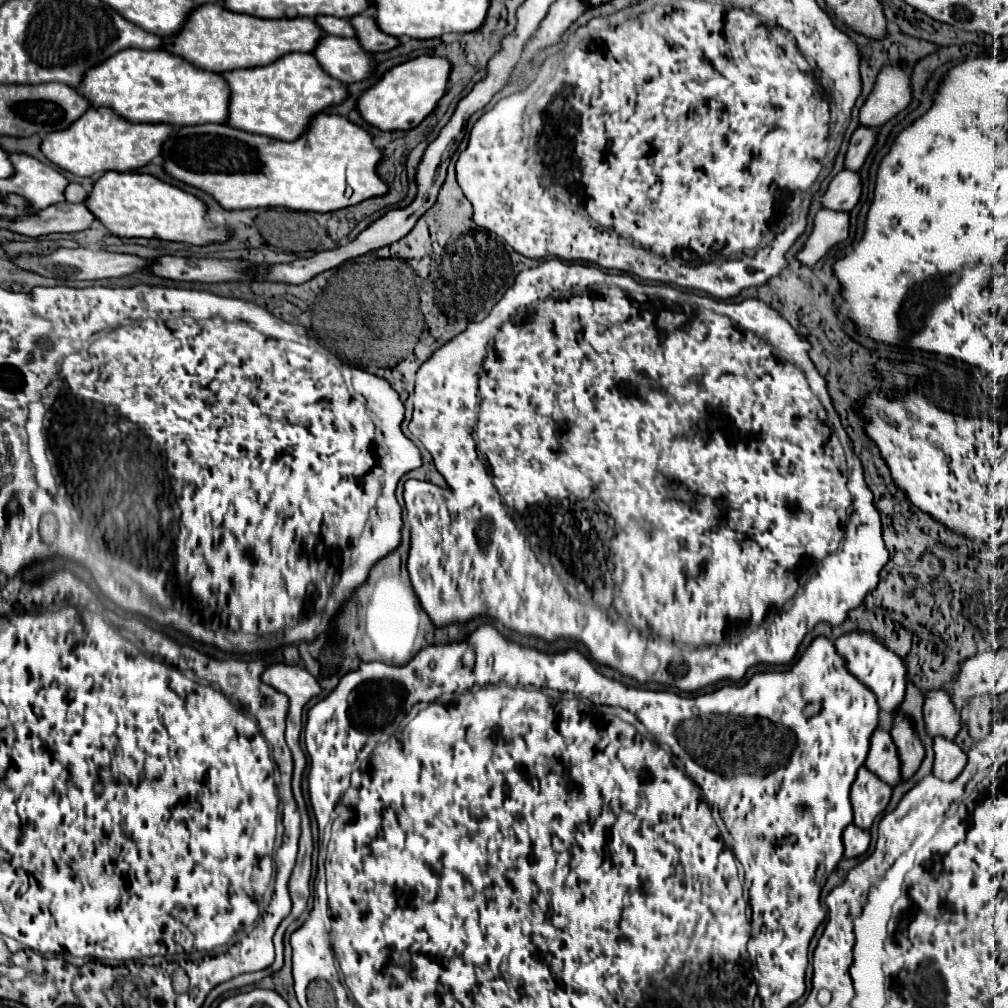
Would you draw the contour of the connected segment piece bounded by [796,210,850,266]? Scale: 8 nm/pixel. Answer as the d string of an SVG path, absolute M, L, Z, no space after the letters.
M820 210L814 216L814 226L806 238L804 248L796 254L796 260L806 266L814 266L834 244L840 244L848 238L850 216L846 212L824 212Z

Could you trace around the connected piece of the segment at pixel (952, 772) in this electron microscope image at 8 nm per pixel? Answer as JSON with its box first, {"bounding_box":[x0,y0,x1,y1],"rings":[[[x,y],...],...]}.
{"bounding_box":[932,740,966,782],"rings":[[[934,740],[934,768],[932,774],[944,782],[956,780],[964,770],[966,754],[950,740]]]}

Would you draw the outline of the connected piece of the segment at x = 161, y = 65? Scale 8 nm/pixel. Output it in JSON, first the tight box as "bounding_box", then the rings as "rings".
{"bounding_box":[78,48,230,126],"rings":[[[138,48],[122,50],[110,60],[106,60],[104,64],[90,68],[78,92],[84,98],[92,100],[94,108],[108,106],[130,122],[152,122],[152,124],[162,122],[162,124],[172,124],[172,126],[196,126],[196,124],[206,124],[206,122],[224,124],[228,120],[230,88],[224,82],[224,76],[198,68],[168,50],[138,50]]]}

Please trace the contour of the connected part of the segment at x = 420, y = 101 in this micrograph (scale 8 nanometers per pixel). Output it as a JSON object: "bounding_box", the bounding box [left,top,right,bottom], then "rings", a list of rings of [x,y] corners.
{"bounding_box":[358,56,452,130],"rings":[[[418,56],[400,66],[394,66],[378,80],[370,90],[366,90],[358,100],[358,110],[362,118],[380,130],[412,130],[428,114],[432,114],[440,98],[448,92],[448,76],[452,64],[438,56]]]}

